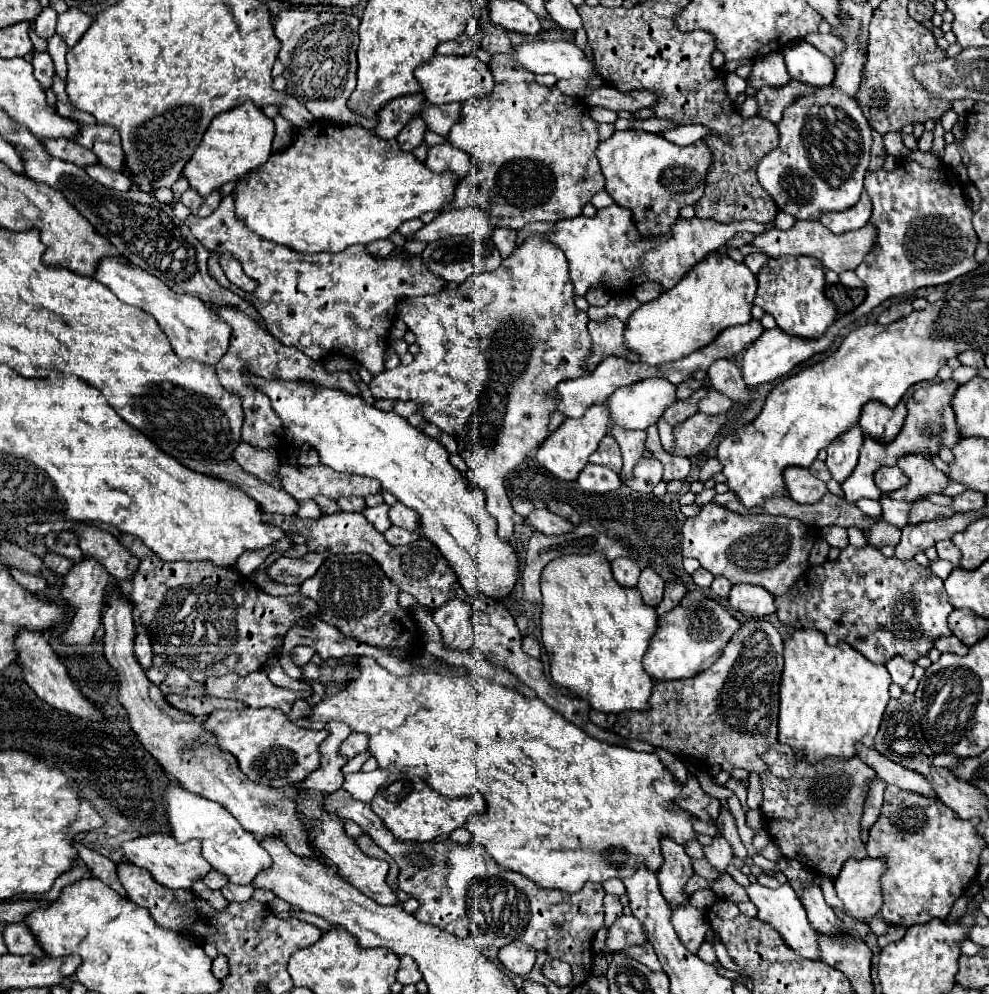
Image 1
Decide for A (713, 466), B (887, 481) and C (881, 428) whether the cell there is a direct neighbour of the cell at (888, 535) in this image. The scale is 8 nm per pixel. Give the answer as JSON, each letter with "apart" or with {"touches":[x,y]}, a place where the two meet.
{"A":"apart","B":"apart","C":"apart"}

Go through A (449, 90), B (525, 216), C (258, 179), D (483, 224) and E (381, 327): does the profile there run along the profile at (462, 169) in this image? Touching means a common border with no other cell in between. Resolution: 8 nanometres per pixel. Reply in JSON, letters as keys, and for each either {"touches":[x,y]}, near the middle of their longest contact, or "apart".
{"A":"apart","B":{"touches":[466,153]},"C":{"touches":[440,172]},"D":"apart","E":"apart"}

